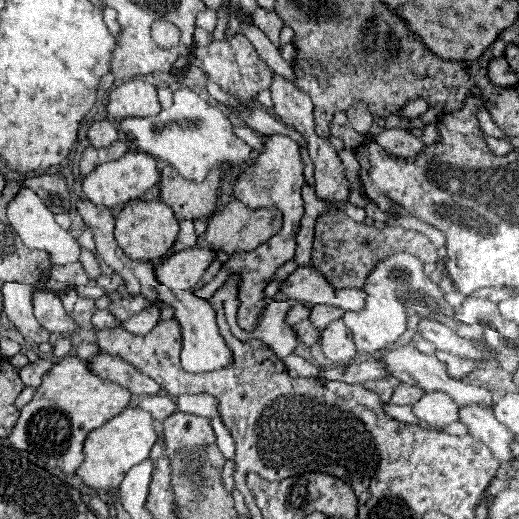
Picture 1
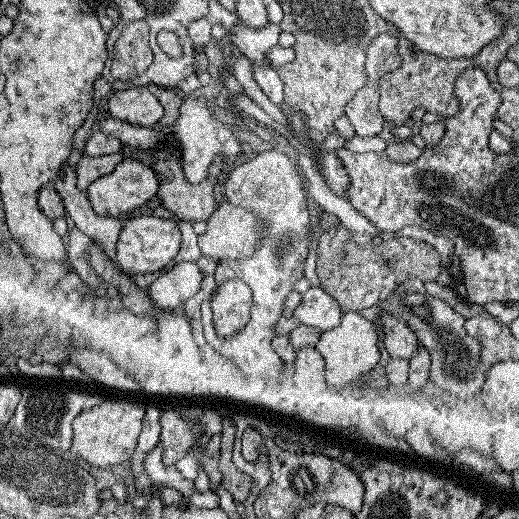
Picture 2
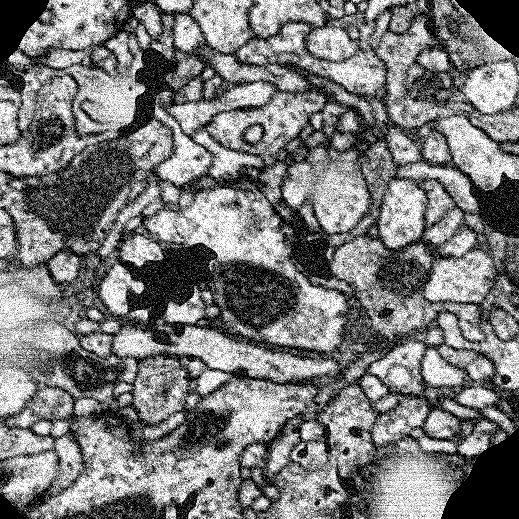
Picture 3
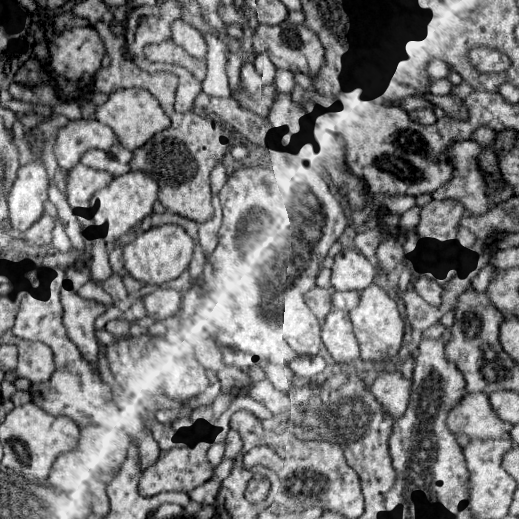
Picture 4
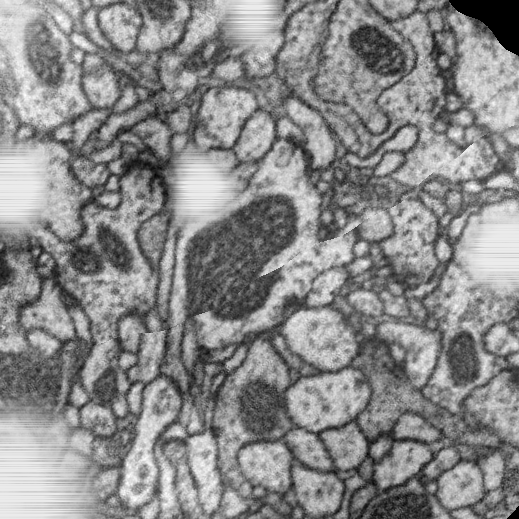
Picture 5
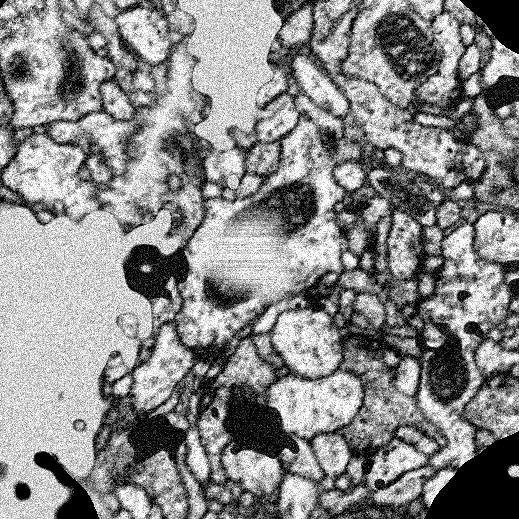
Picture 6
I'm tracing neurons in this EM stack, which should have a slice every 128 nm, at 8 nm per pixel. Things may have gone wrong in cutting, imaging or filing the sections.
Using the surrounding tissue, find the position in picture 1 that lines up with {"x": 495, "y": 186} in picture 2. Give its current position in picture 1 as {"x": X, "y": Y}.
{"x": 492, "y": 177}

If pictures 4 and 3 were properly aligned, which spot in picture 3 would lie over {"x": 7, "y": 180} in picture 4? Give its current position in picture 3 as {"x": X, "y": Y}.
{"x": 496, "y": 135}

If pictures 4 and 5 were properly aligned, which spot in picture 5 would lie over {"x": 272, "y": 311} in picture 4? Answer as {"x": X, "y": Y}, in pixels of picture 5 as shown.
{"x": 270, "y": 227}

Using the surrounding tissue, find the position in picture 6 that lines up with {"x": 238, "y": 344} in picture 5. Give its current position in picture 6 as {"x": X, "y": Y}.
{"x": 225, "y": 339}

